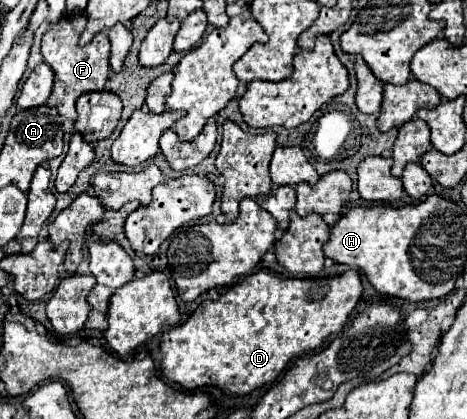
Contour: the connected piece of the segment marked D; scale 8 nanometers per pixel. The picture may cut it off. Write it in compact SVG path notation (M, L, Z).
M260 269L232 285L218 301L202 301L184 325L178 325L162 335L162 375L186 389L218 387L228 395L248 395L254 389L276 381L290 361L310 355L328 335L342 331L346 317L360 301L360 295L362 283L356 271L324 279L296 279L276 275L270 269Z

